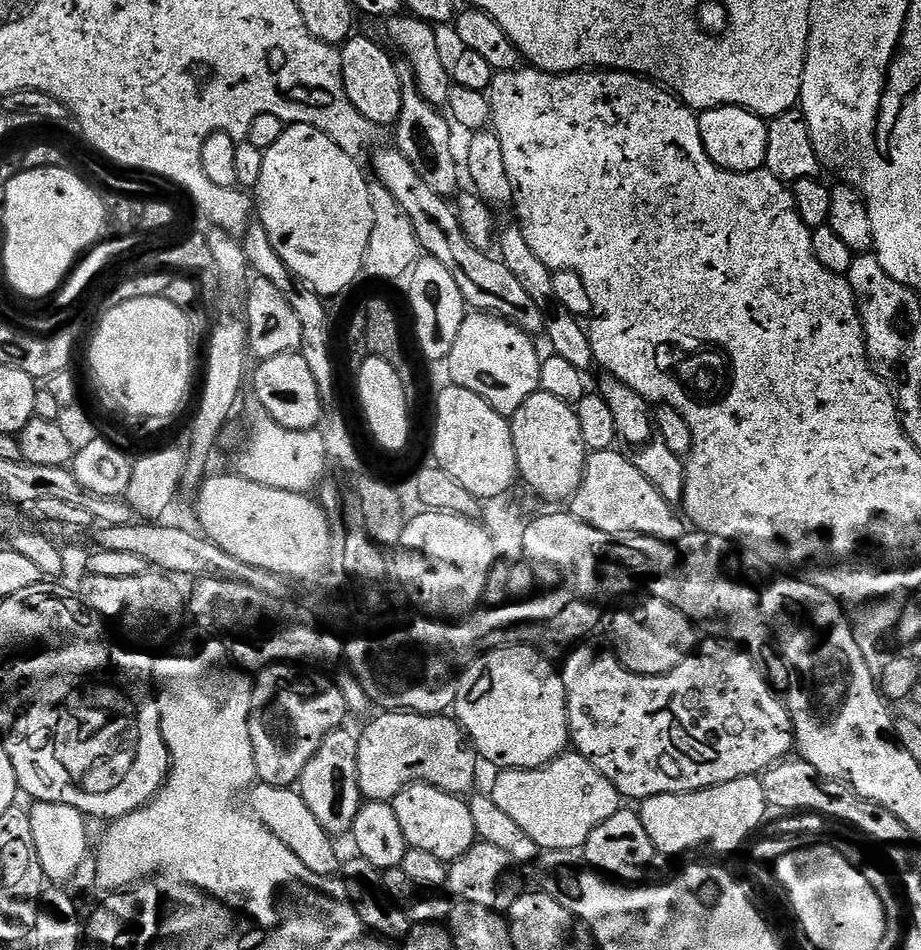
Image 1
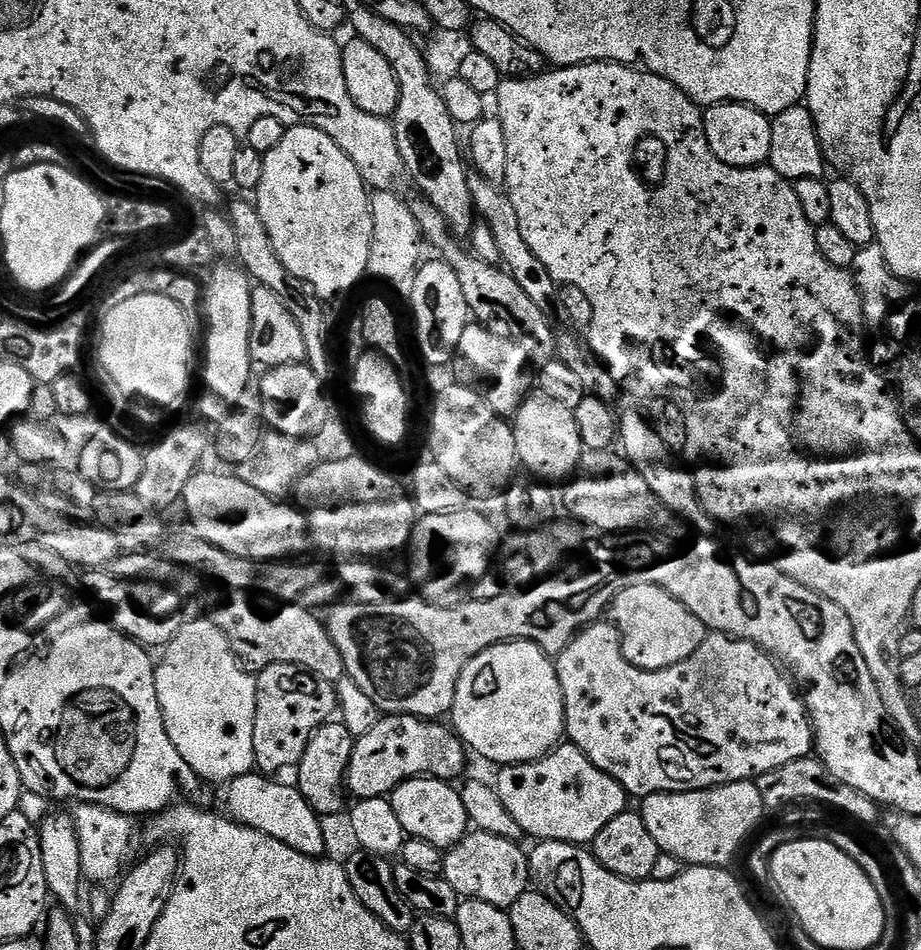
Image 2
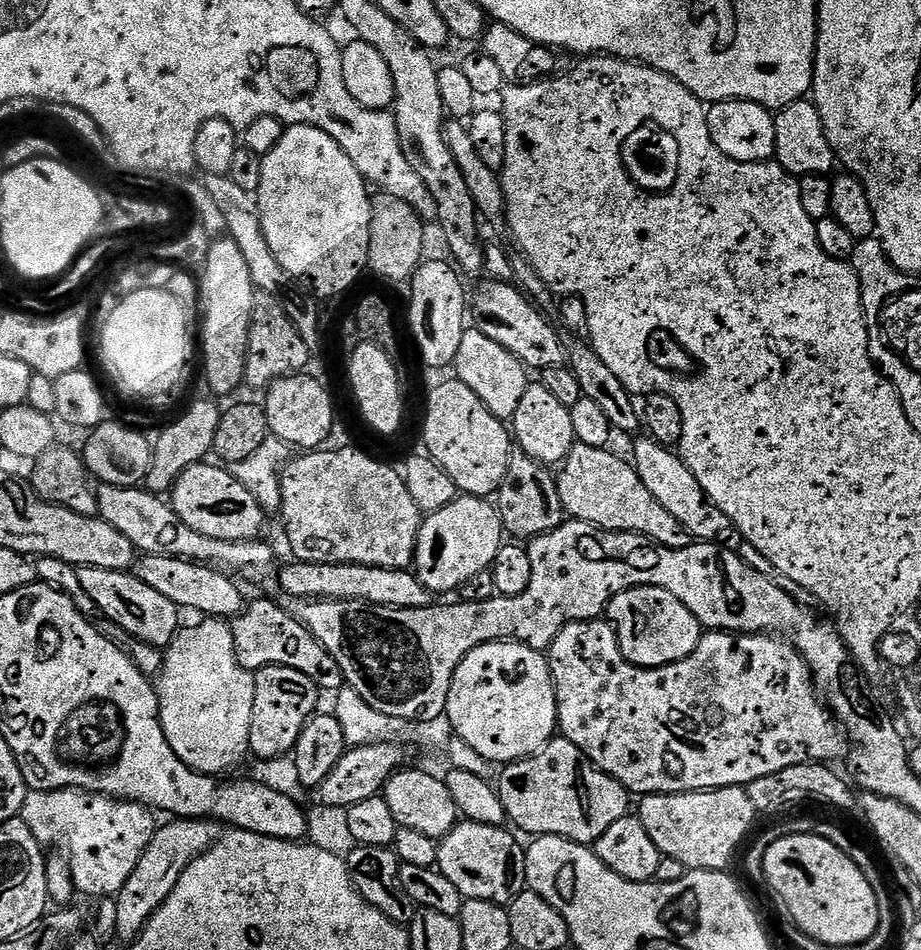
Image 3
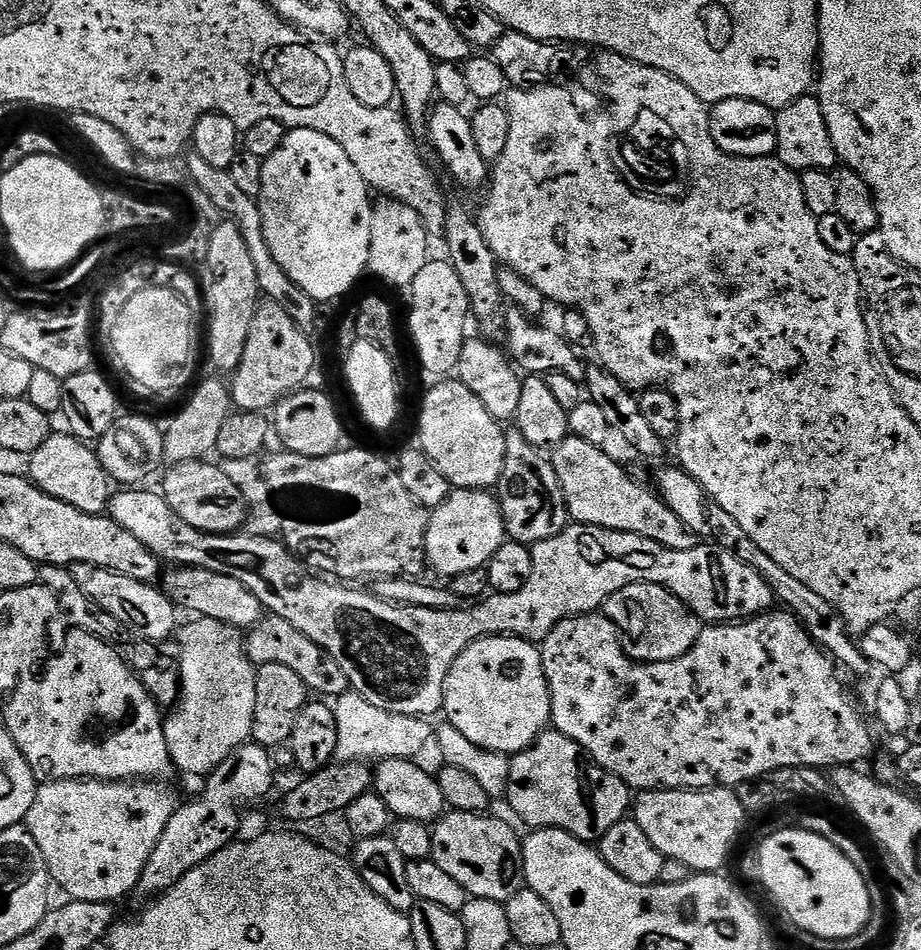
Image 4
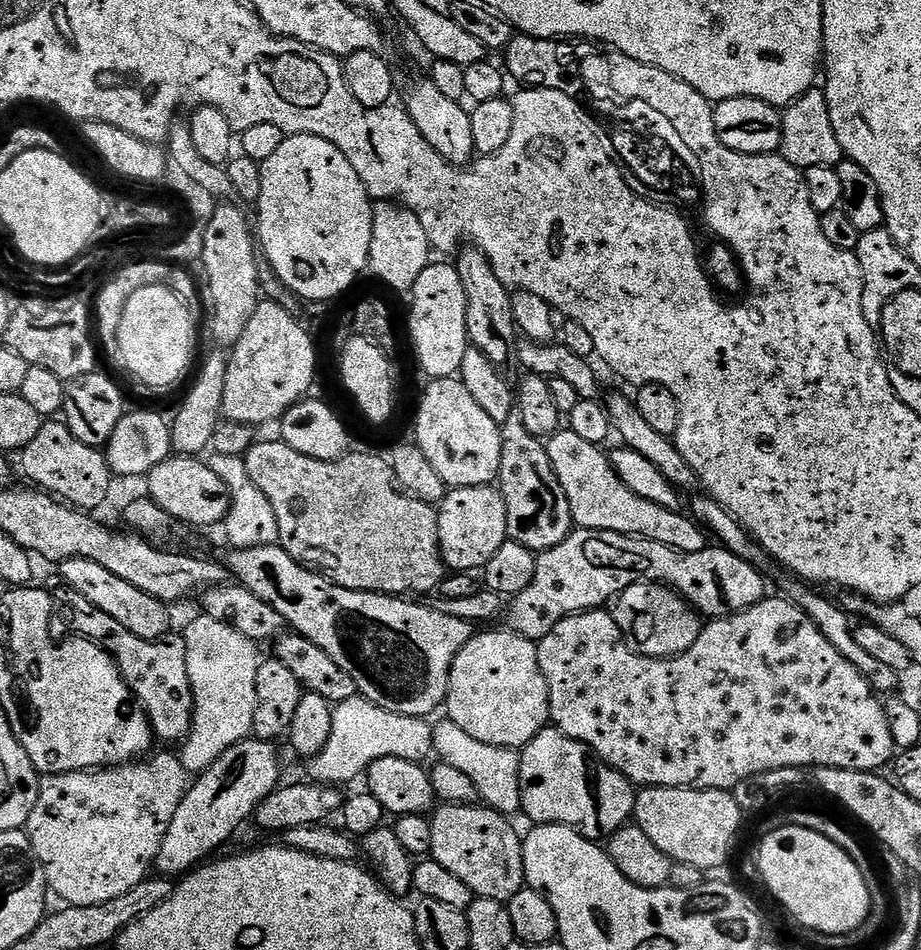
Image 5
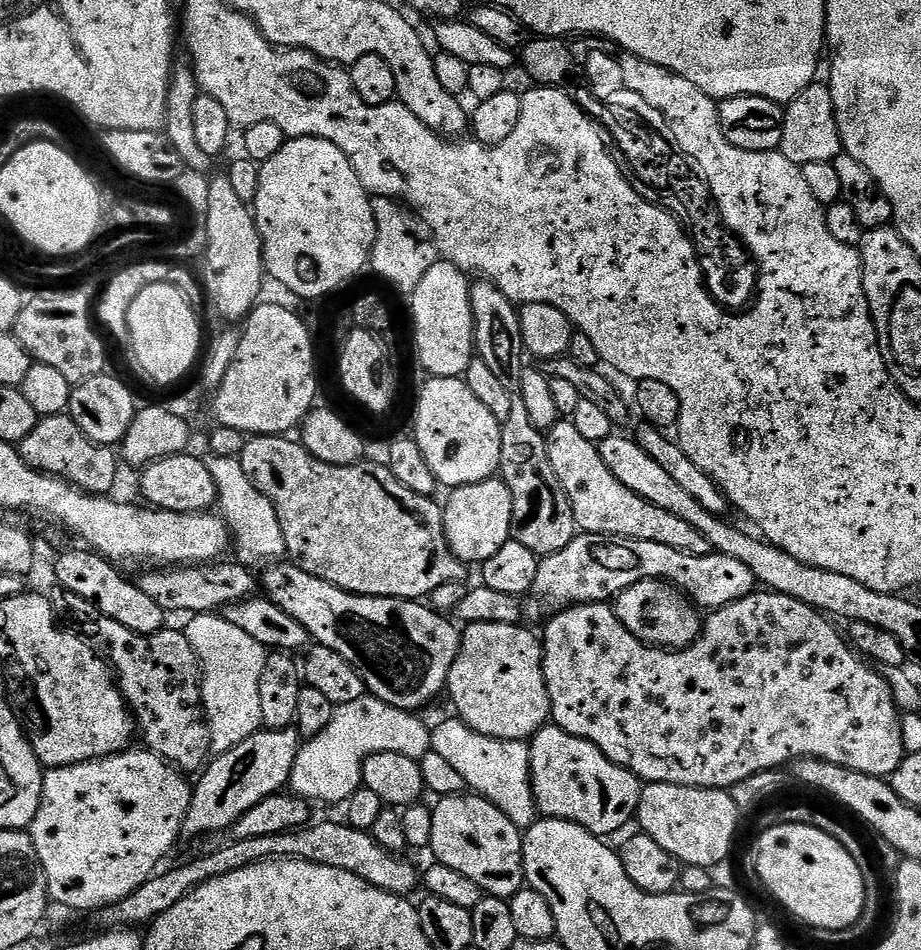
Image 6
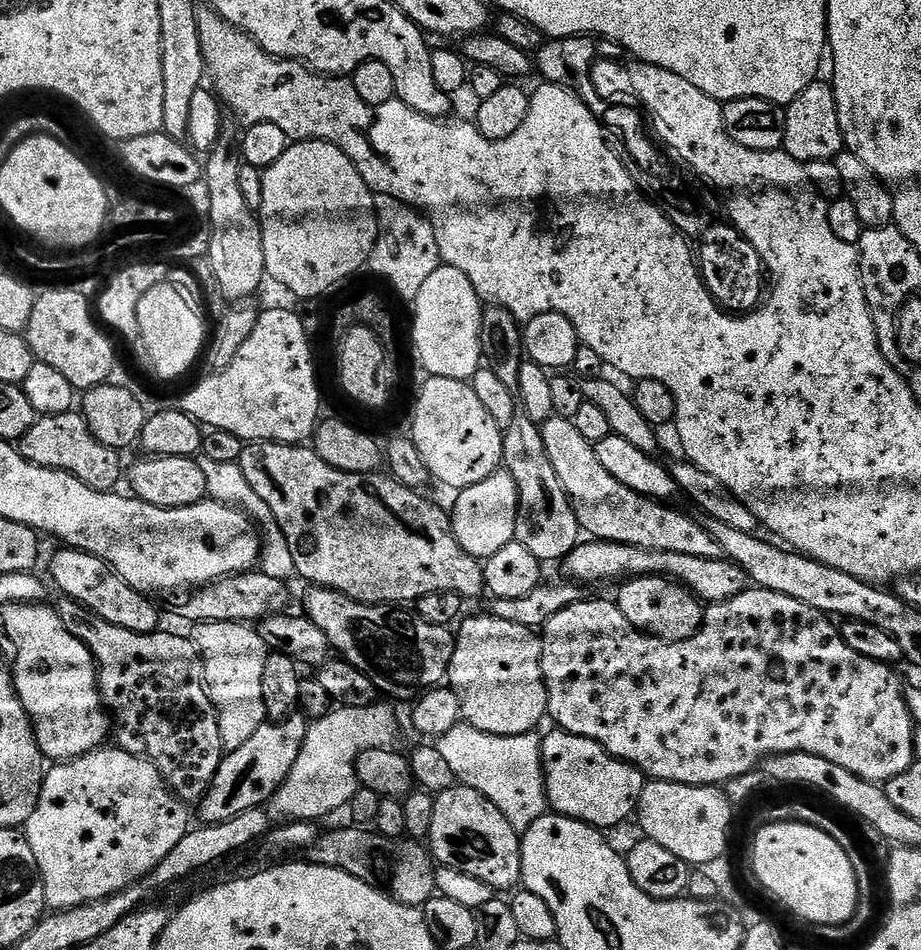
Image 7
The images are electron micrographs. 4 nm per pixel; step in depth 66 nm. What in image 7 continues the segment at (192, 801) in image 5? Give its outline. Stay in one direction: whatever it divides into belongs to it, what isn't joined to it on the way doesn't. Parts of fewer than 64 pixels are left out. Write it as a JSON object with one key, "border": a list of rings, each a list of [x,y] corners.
{"border":[[[300,714],[287,716],[285,720],[265,722],[258,730],[254,730],[254,734],[248,741],[242,742],[242,746],[231,749],[220,761],[218,770],[208,787],[208,793],[203,800],[199,801],[198,808],[201,816],[199,819],[206,824],[217,824],[234,818],[234,814],[242,810],[267,805],[267,800],[271,801],[276,791],[286,782],[290,770],[294,770],[294,762],[298,762],[298,754],[302,750],[302,742],[308,733],[308,726],[309,721]]]}

